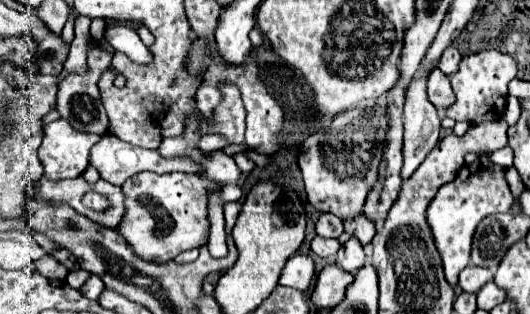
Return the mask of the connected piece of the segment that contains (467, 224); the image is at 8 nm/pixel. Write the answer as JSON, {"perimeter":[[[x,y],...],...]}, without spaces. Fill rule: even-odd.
{"perimeter":[[[490,160],[486,168],[478,168],[472,172],[466,172],[466,166],[462,166],[456,178],[438,190],[438,194],[432,198],[426,210],[426,222],[432,230],[436,250],[442,258],[444,276],[452,286],[458,284],[458,272],[466,268],[470,262],[470,246],[472,246],[472,236],[474,236],[474,228],[478,226],[478,220],[494,212],[508,212],[514,202],[504,174],[506,168],[492,164]]]}

